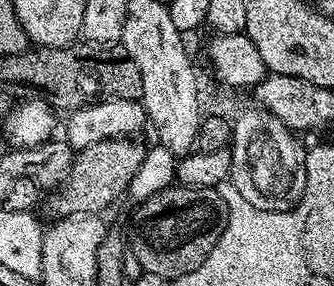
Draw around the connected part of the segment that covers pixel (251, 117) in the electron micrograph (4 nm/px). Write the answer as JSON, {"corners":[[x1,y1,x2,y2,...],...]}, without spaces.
{"corners":[[265,108,258,110,242,110,232,118,231,168,229,181,238,190,239,199,250,206,255,206,258,212,281,212,297,206,306,187,306,156,298,143,299,135,290,127,285,126,280,118,271,114]]}

